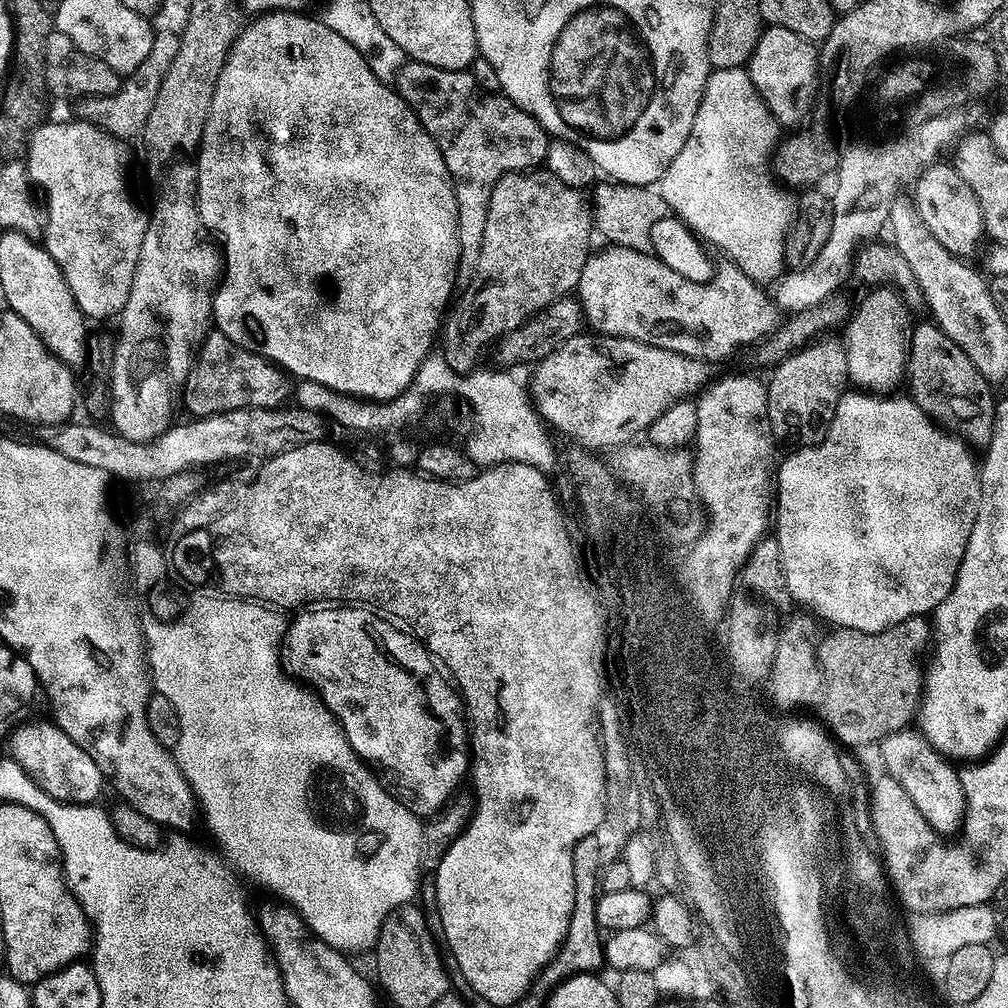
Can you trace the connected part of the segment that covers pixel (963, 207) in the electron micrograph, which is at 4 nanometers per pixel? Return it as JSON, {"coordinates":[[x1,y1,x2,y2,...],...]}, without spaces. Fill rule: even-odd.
{"coordinates":[[937,162,924,169,924,173,917,178,914,191,914,203,916,213,930,226,930,234,946,246,955,256,968,258,968,255,976,248,976,243,984,236,984,223,982,222,982,210,978,206,978,198,974,198,974,190,962,182,955,167,951,163]]}

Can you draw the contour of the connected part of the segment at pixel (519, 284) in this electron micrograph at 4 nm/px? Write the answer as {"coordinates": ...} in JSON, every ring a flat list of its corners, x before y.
{"coordinates":[[525,170,522,172,507,172,501,180,494,186,494,190,490,194,490,206,486,210,486,230,482,234,482,254,478,258,478,266,476,267,476,279,473,283,467,285,463,289,464,297,460,301,455,301,454,307,451,309,450,315,443,321,442,324,442,351,450,366,454,371,460,373,471,373,477,367,478,361,476,359,480,356,480,351,489,344,495,345,500,337,505,336,508,332,513,332,515,328,520,328,525,320,532,319,537,312,542,311,543,308,551,306,555,300,567,297,568,292,579,285,582,278,582,270,586,266,588,257,590,255,590,247,588,243,594,237,593,227,593,209,590,207,589,201,584,201,585,193,579,188,571,188,566,186,566,182,554,178,554,174,550,174,546,170]]}

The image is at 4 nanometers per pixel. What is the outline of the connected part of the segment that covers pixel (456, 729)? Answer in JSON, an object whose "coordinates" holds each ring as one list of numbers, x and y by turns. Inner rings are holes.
{"coordinates":[[316,606,311,610,297,611,293,616,296,617,290,620,286,634,286,656,288,648,288,656,292,659,293,666,306,679,312,680,313,685,311,684,311,687,318,690,320,699,332,711,332,715,339,720,340,726,344,730,344,737,350,742,350,746,360,756,361,760,367,762,373,769,379,770,381,773,384,771,388,775,389,781,387,780,387,783,395,789,399,799,403,800,417,816,427,818,427,816,434,815,455,794,456,787,463,780,465,783,466,777,469,775,470,728,466,723,466,709,462,703,461,693,453,687,449,677,438,667,429,645,425,641,417,639,403,627,400,627,401,629,395,628,394,625,396,624,391,619,385,618,379,611,373,610,368,606]]}

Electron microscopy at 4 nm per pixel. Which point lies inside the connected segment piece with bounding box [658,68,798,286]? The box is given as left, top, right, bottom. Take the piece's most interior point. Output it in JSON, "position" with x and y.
{"position":[721,185]}

